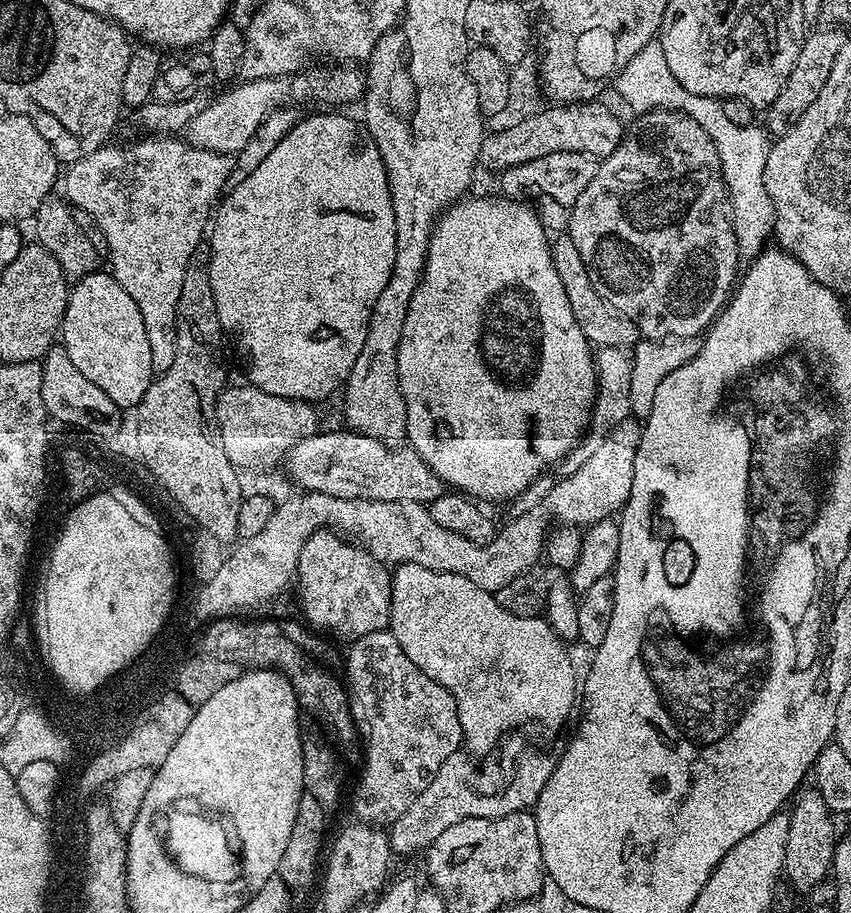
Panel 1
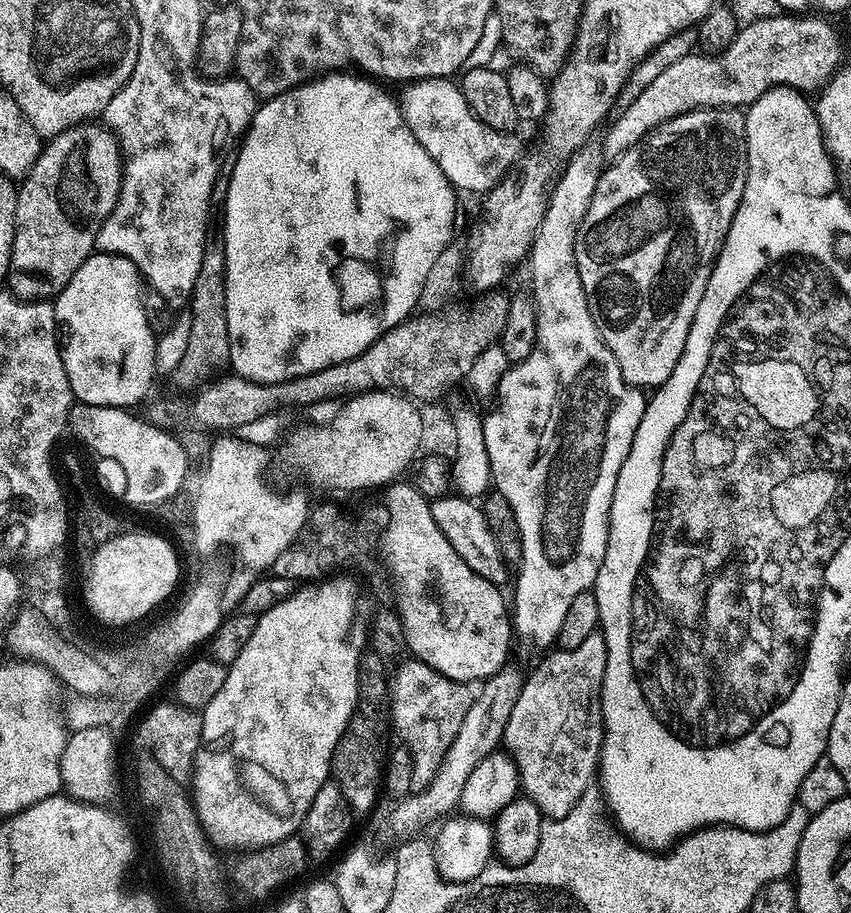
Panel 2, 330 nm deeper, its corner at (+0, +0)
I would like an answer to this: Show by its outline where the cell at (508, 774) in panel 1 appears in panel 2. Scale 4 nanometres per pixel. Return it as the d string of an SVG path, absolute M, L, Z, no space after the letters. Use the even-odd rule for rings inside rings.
M599 631L590 634L578 650L555 650L533 672L524 678L522 694L510 710L510 722L502 741L507 755L512 757L520 775L523 795L538 806L541 817L557 820L566 818L579 800L585 799L588 783L593 783L600 763L600 747L604 744L604 715L602 714L602 678L606 670L606 642Z

